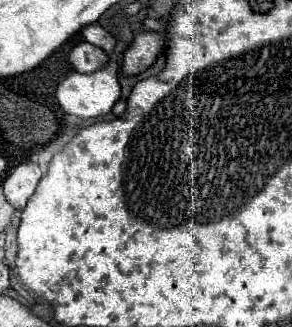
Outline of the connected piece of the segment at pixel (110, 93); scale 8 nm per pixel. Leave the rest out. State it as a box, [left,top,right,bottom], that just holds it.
[56,57,120,119]

